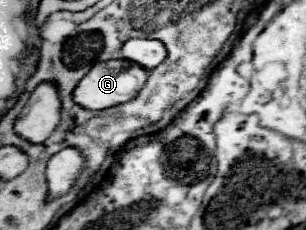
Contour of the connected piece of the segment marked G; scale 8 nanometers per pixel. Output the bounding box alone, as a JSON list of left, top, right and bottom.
[72,59,148,111]

